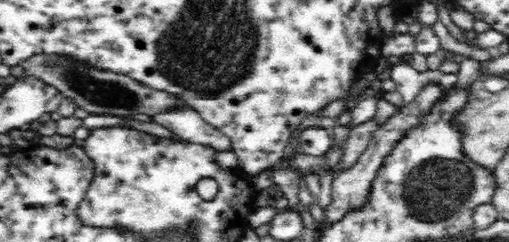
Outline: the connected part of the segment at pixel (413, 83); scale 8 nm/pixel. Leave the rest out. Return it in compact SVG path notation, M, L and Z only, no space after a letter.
M394 58L389 65L386 74L395 82L395 89L402 93L404 104L415 99L419 92L428 84L439 84L443 88L451 87L456 80L457 74L446 74L441 70L424 70L418 72L408 60L398 60Z

